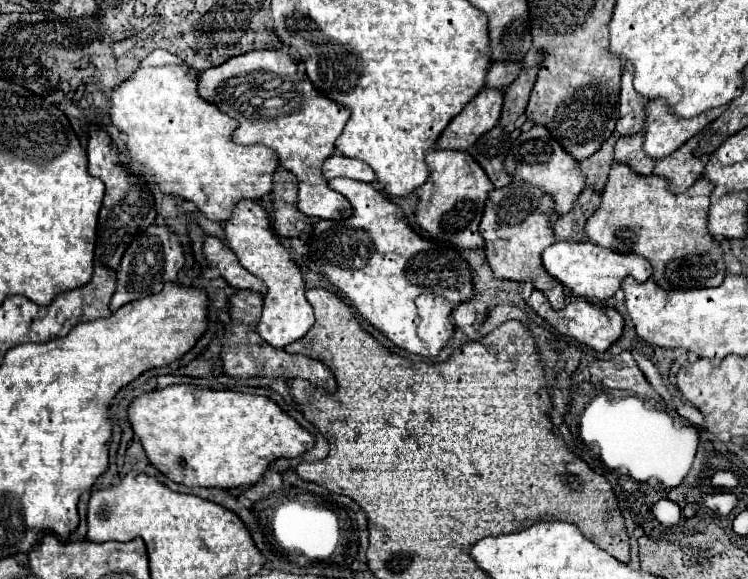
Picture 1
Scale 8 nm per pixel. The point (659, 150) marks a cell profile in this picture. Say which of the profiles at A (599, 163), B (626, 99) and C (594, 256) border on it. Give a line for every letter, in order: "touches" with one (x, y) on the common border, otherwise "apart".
A: apart
B: touches (646, 114)
C: apart

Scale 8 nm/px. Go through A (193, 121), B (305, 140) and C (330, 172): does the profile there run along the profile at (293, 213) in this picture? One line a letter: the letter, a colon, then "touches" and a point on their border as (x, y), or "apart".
A: touches (272, 179)
B: touches (297, 191)
C: apart

